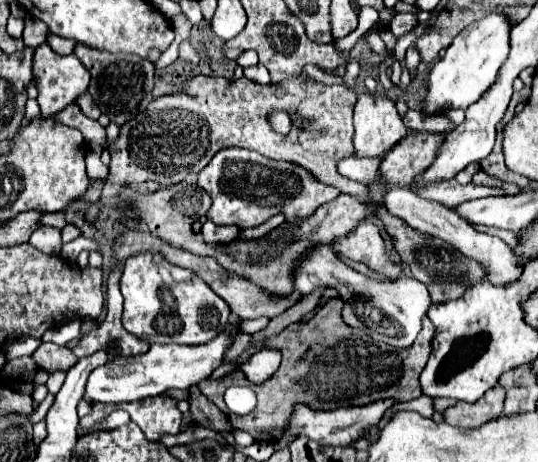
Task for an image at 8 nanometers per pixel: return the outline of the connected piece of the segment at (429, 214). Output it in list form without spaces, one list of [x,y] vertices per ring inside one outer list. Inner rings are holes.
[[[384,183],[384,187],[386,187],[384,205],[386,205],[386,209],[388,209],[392,215],[404,219],[404,221],[406,221],[410,227],[414,227],[416,231],[422,231],[422,233],[426,233],[426,235],[444,239],[446,243],[454,245],[454,247],[456,247],[460,253],[464,253],[466,257],[480,261],[480,263],[486,267],[486,273],[488,273],[488,281],[490,281],[490,283],[494,283],[494,285],[504,285],[504,283],[516,281],[516,279],[522,275],[520,257],[514,255],[514,251],[512,251],[502,239],[492,237],[492,235],[486,235],[486,233],[478,233],[478,231],[472,229],[470,223],[466,223],[454,209],[444,207],[442,203],[428,201],[428,199],[416,195],[410,185],[400,187],[400,185]]]

